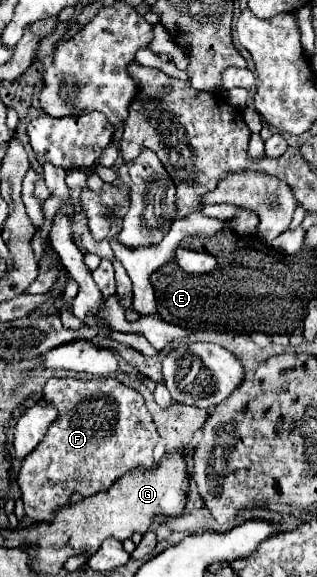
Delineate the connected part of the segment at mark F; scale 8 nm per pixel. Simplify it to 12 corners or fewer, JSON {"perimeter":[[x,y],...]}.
{"perimeter":[[48,379],[60,411],[18,475],[24,509],[52,523],[154,467],[136,389]]}

